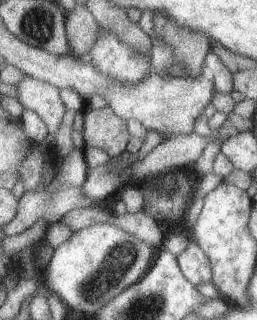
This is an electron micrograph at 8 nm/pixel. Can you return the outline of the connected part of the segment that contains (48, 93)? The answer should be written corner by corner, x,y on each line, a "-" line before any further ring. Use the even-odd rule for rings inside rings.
27,75
16,87
17,100
24,109
36,112
47,125
49,134
56,136
67,112
60,97
60,89

